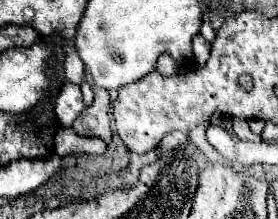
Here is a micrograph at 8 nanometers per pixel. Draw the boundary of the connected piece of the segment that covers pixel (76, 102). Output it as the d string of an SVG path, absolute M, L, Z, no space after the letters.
M64 84L60 96L56 98L56 114L62 126L72 126L74 118L84 110L80 88L72 84Z

